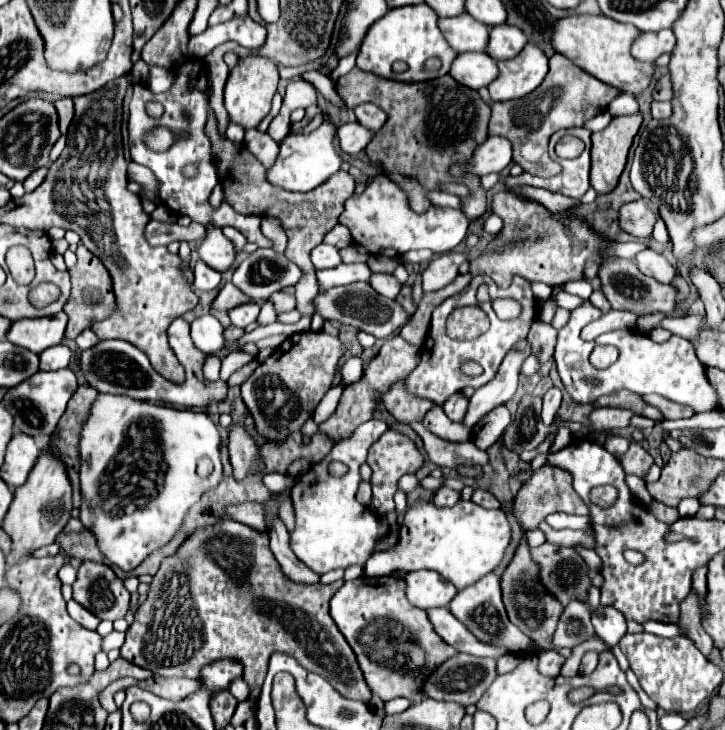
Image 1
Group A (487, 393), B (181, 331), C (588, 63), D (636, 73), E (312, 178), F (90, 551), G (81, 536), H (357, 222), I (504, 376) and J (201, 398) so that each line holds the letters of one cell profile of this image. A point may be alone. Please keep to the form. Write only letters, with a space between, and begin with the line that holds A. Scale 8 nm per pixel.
A I
B J
C D
E
F G
H

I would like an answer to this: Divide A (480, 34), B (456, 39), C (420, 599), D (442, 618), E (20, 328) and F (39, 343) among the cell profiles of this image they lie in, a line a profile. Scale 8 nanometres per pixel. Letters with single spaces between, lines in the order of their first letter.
A B
C
D
E F

